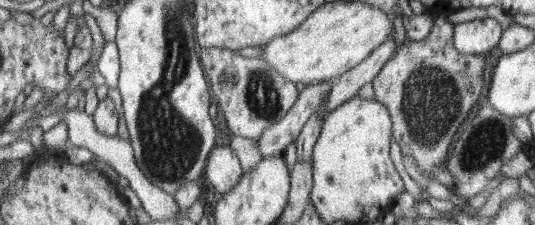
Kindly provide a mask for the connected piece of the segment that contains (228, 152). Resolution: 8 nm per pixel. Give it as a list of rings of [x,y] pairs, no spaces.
[[[229,145],[215,146],[205,161],[202,178],[224,195],[239,182],[242,174],[242,166],[234,150]]]

